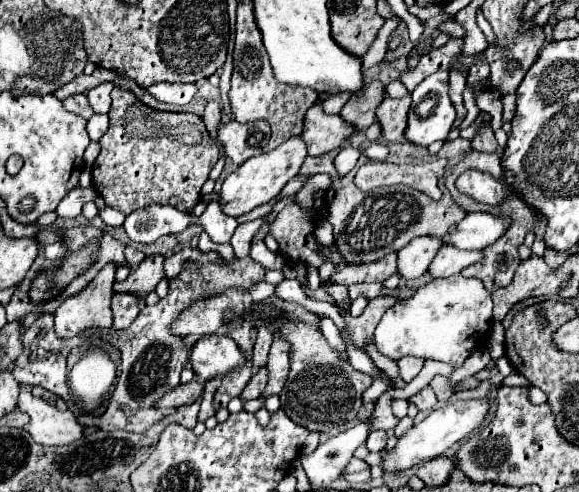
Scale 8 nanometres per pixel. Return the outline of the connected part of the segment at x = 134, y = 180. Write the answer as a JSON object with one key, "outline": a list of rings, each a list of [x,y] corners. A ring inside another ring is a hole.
{"outline":[[[113,89],[113,105],[109,111],[109,131],[99,139],[101,153],[93,163],[93,187],[107,205],[133,213],[151,203],[177,207],[193,213],[201,201],[201,187],[209,179],[221,147],[211,141],[201,117],[193,113],[153,111],[143,105],[131,91]]]}

